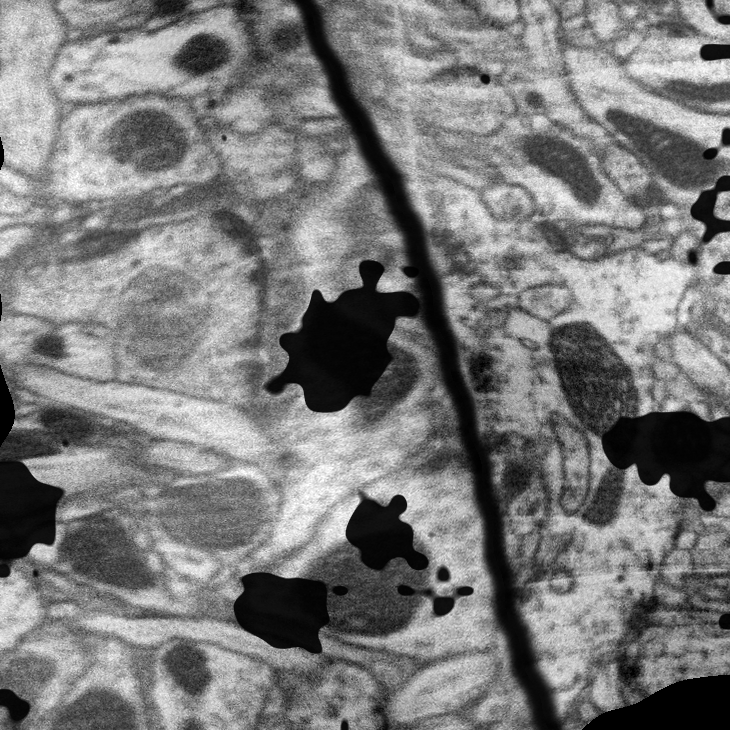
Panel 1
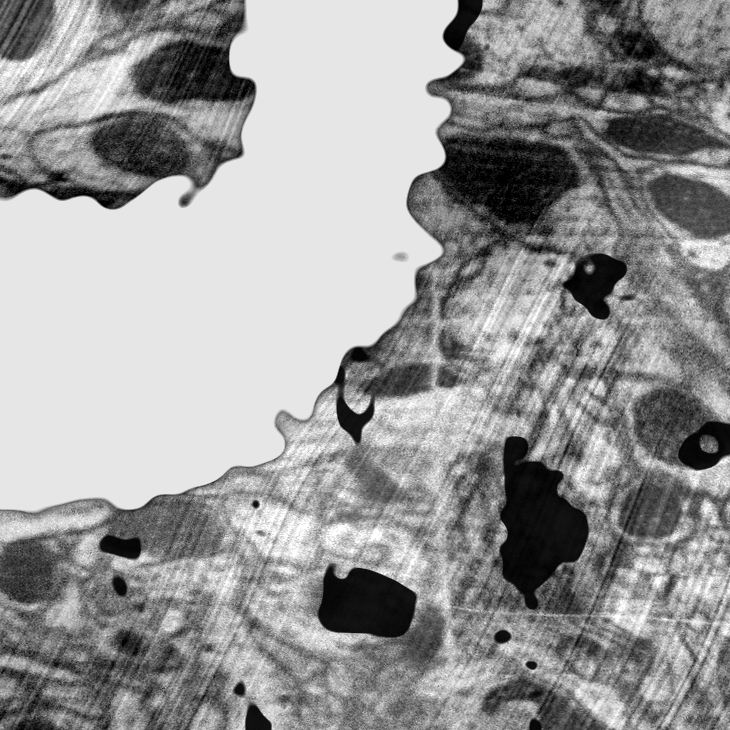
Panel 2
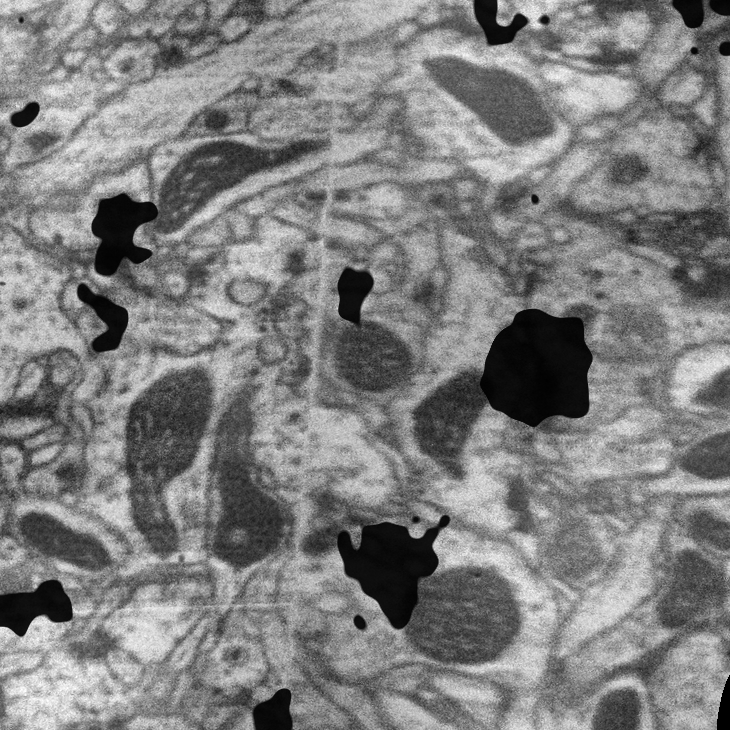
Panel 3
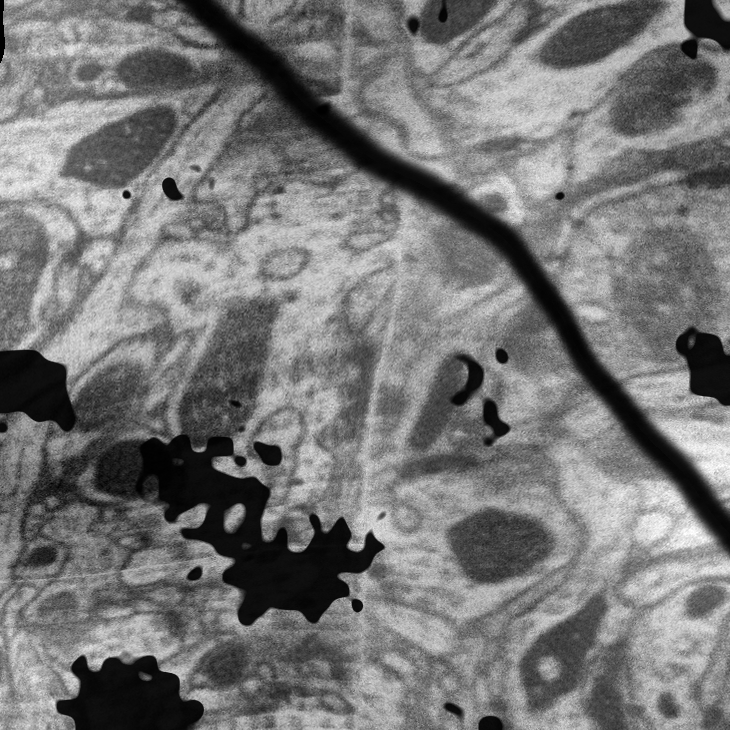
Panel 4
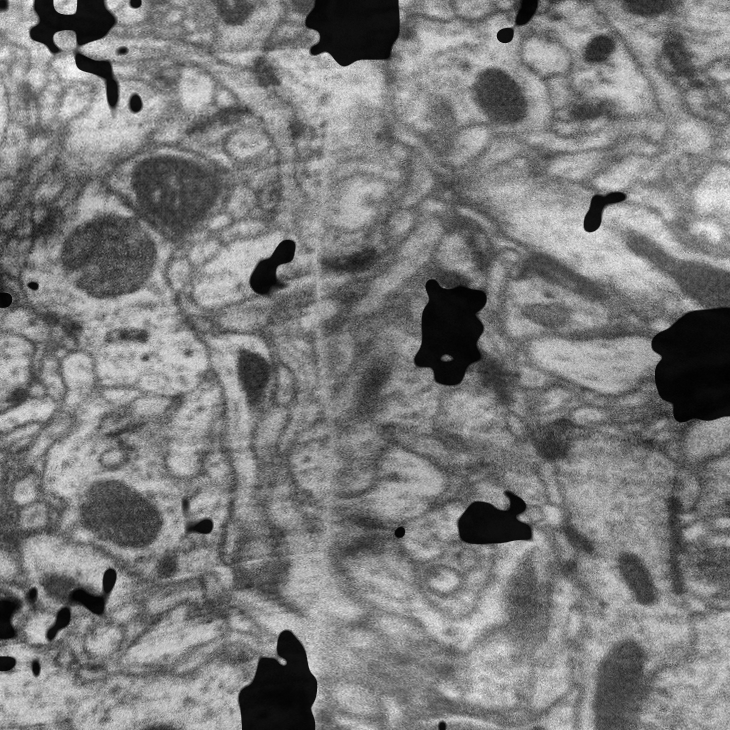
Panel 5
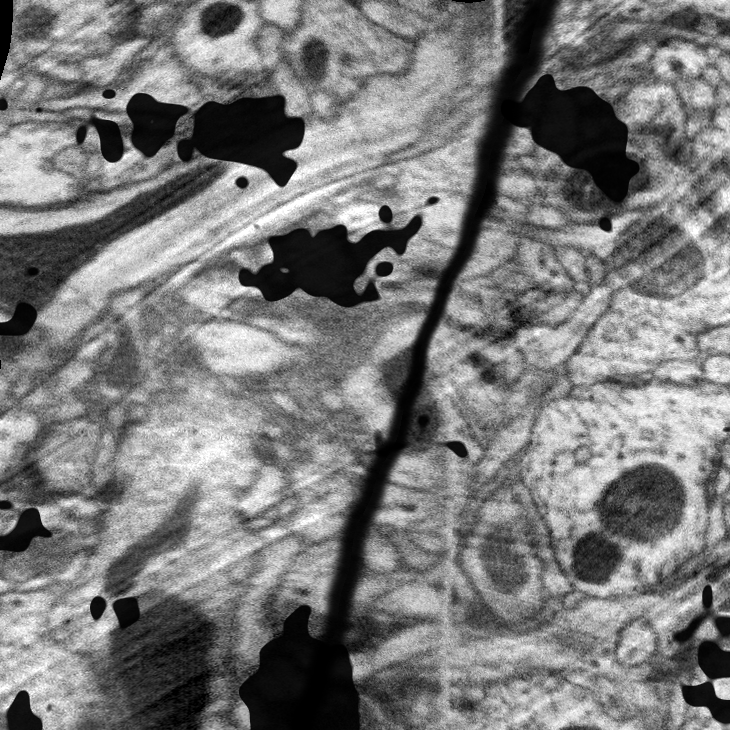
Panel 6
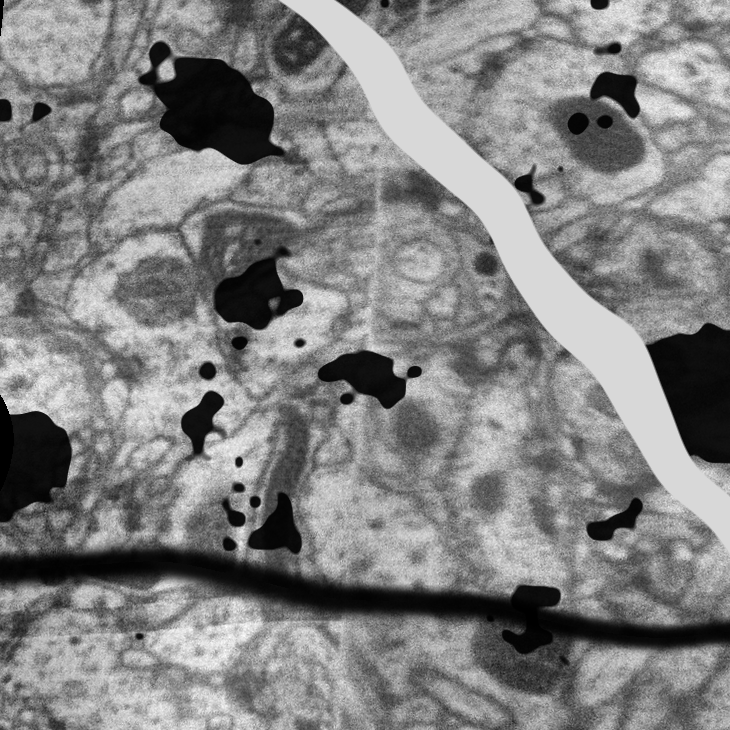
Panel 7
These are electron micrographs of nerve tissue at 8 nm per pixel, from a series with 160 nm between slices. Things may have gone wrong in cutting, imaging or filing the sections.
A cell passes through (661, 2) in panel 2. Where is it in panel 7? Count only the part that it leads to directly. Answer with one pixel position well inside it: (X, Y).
(51, 38)

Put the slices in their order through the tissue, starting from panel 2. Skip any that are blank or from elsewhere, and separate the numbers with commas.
2, 4, 1, 3, 7, 5, 6

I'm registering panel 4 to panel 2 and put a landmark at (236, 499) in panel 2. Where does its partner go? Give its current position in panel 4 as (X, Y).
(577, 427)

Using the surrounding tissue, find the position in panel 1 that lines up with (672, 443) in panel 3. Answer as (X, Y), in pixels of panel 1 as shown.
(122, 415)

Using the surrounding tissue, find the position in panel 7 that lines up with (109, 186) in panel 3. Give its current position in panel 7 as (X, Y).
(148, 265)

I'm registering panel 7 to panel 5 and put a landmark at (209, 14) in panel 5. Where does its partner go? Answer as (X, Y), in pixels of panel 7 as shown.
(269, 64)

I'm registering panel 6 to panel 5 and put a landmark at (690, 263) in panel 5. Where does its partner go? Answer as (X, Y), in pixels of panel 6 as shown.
(89, 224)

